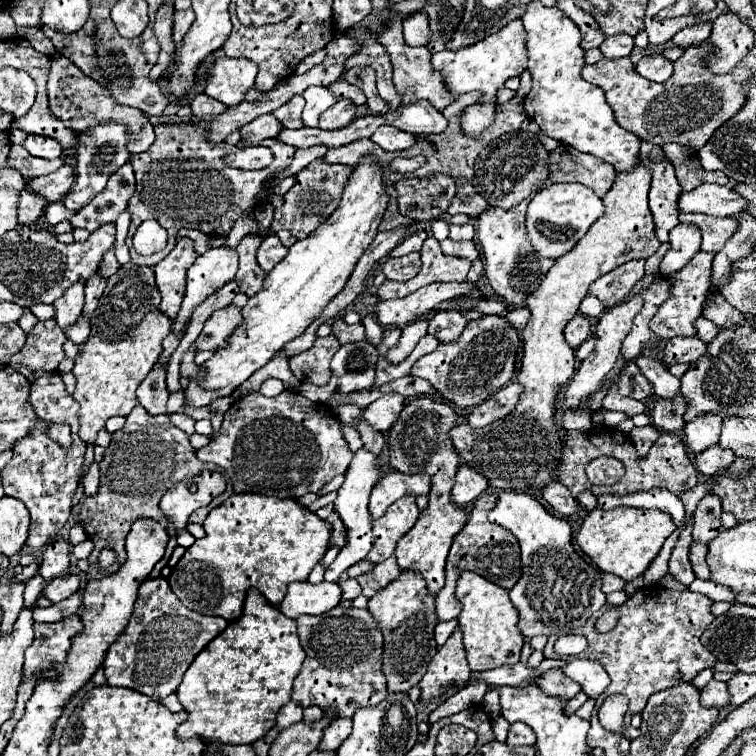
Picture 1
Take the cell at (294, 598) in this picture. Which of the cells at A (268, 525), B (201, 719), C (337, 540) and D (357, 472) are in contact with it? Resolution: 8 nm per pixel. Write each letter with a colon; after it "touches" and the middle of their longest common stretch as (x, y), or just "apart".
A: touches (287, 588)
B: touches (285, 614)
C: apart
D: touches (330, 581)

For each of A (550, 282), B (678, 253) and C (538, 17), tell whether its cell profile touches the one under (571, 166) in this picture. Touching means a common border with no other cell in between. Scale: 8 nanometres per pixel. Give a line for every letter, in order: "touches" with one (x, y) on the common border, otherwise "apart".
A: touches (610, 187)
B: apart
C: touches (590, 153)

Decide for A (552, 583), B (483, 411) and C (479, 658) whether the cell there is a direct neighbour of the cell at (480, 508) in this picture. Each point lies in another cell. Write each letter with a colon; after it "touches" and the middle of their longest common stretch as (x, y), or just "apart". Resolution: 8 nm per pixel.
A: touches (511, 533)
B: apart
C: touches (481, 577)

